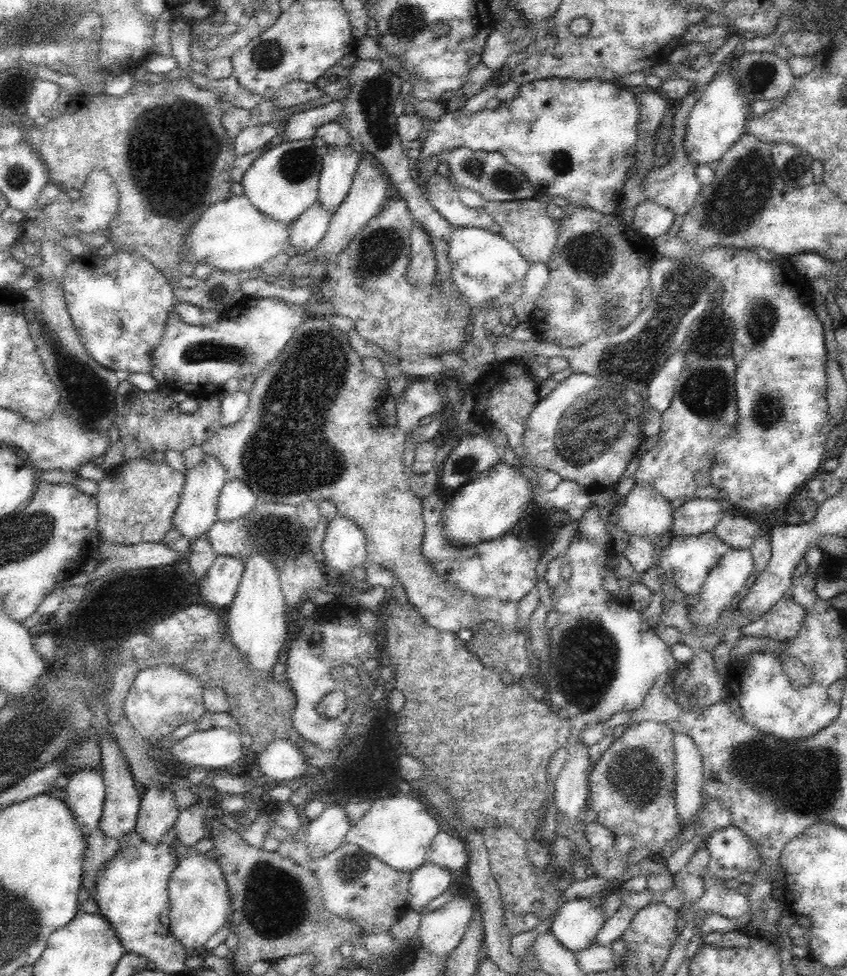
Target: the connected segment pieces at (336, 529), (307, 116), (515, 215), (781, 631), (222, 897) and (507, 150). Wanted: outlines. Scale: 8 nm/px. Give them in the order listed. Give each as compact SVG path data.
M342 515L329 522L322 543L326 565L342 574L367 560L365 535L356 523Z
M333 99L327 105L317 105L315 108L294 113L286 120L284 138L288 142L314 139L319 126L338 120L340 114L342 114L342 101Z
M539 197L504 202L487 201L485 211L501 226L500 234L530 262L548 263L558 236L558 221L548 216L547 201Z
M786 593L759 621L749 623L741 628L741 636L756 636L780 642L792 641L802 629L805 610L786 597Z
M195 848L190 849L185 855L178 854L177 863L172 871L167 895L169 898L169 931L175 936L187 950L201 951L206 941L221 927L228 925L232 914L228 885L222 869L214 859L199 853Z
M546 78L546 80L536 80L536 82L532 82L532 84L523 85L522 88L520 88L520 92L518 92L518 96L516 96L512 102L502 102L502 104L499 104L500 108L484 109L474 113L467 112L465 107L454 112L447 112L446 109L446 112L440 118L433 120L430 125L429 133L427 134L428 137L424 140L424 143L421 144L418 162L432 159L444 151L448 152L461 147L466 147L474 151L500 152L508 164L512 164L512 166L516 166L516 168L522 170L539 194L547 194L549 198L560 196L560 198L566 198L569 205L581 206L582 208L588 207L602 214L612 214L618 210L618 196L622 193L622 184L625 184L625 181L634 169L636 142L639 140L638 120L640 120L640 107L638 107L638 99L636 99L634 93L623 89L623 87L618 87L610 81L596 78L584 81L573 80L572 78Z

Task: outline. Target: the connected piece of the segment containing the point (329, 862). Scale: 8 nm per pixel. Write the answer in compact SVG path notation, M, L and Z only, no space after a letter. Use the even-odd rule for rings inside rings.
M342 842L331 853L315 860L313 869L321 884L324 908L334 916L357 922L363 934L389 932L400 914L409 909L406 898L410 873L394 870L355 844Z

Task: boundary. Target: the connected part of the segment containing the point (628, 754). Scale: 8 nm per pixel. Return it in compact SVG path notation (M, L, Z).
M642 721L626 726L626 730L615 738L596 763L593 763L589 781L588 803L596 811L597 823L612 829L616 835L627 834L635 838L636 852L658 858L663 856L662 847L677 838L683 825L675 805L675 732L660 722Z

